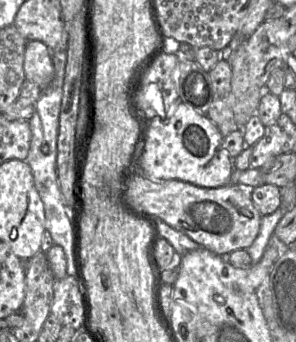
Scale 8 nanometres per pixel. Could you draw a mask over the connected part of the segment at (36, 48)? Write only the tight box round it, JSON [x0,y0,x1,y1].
[24,40,54,89]

